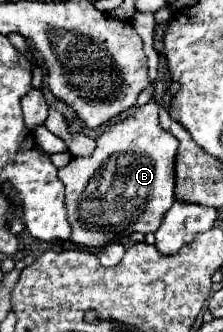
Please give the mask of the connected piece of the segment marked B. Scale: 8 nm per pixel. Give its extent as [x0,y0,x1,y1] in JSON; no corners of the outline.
[58,98,178,250]

